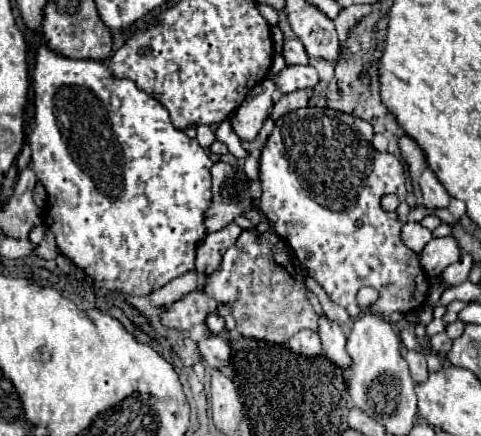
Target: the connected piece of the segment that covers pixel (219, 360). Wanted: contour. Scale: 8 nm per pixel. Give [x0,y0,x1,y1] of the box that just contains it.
[199,336,231,368]

